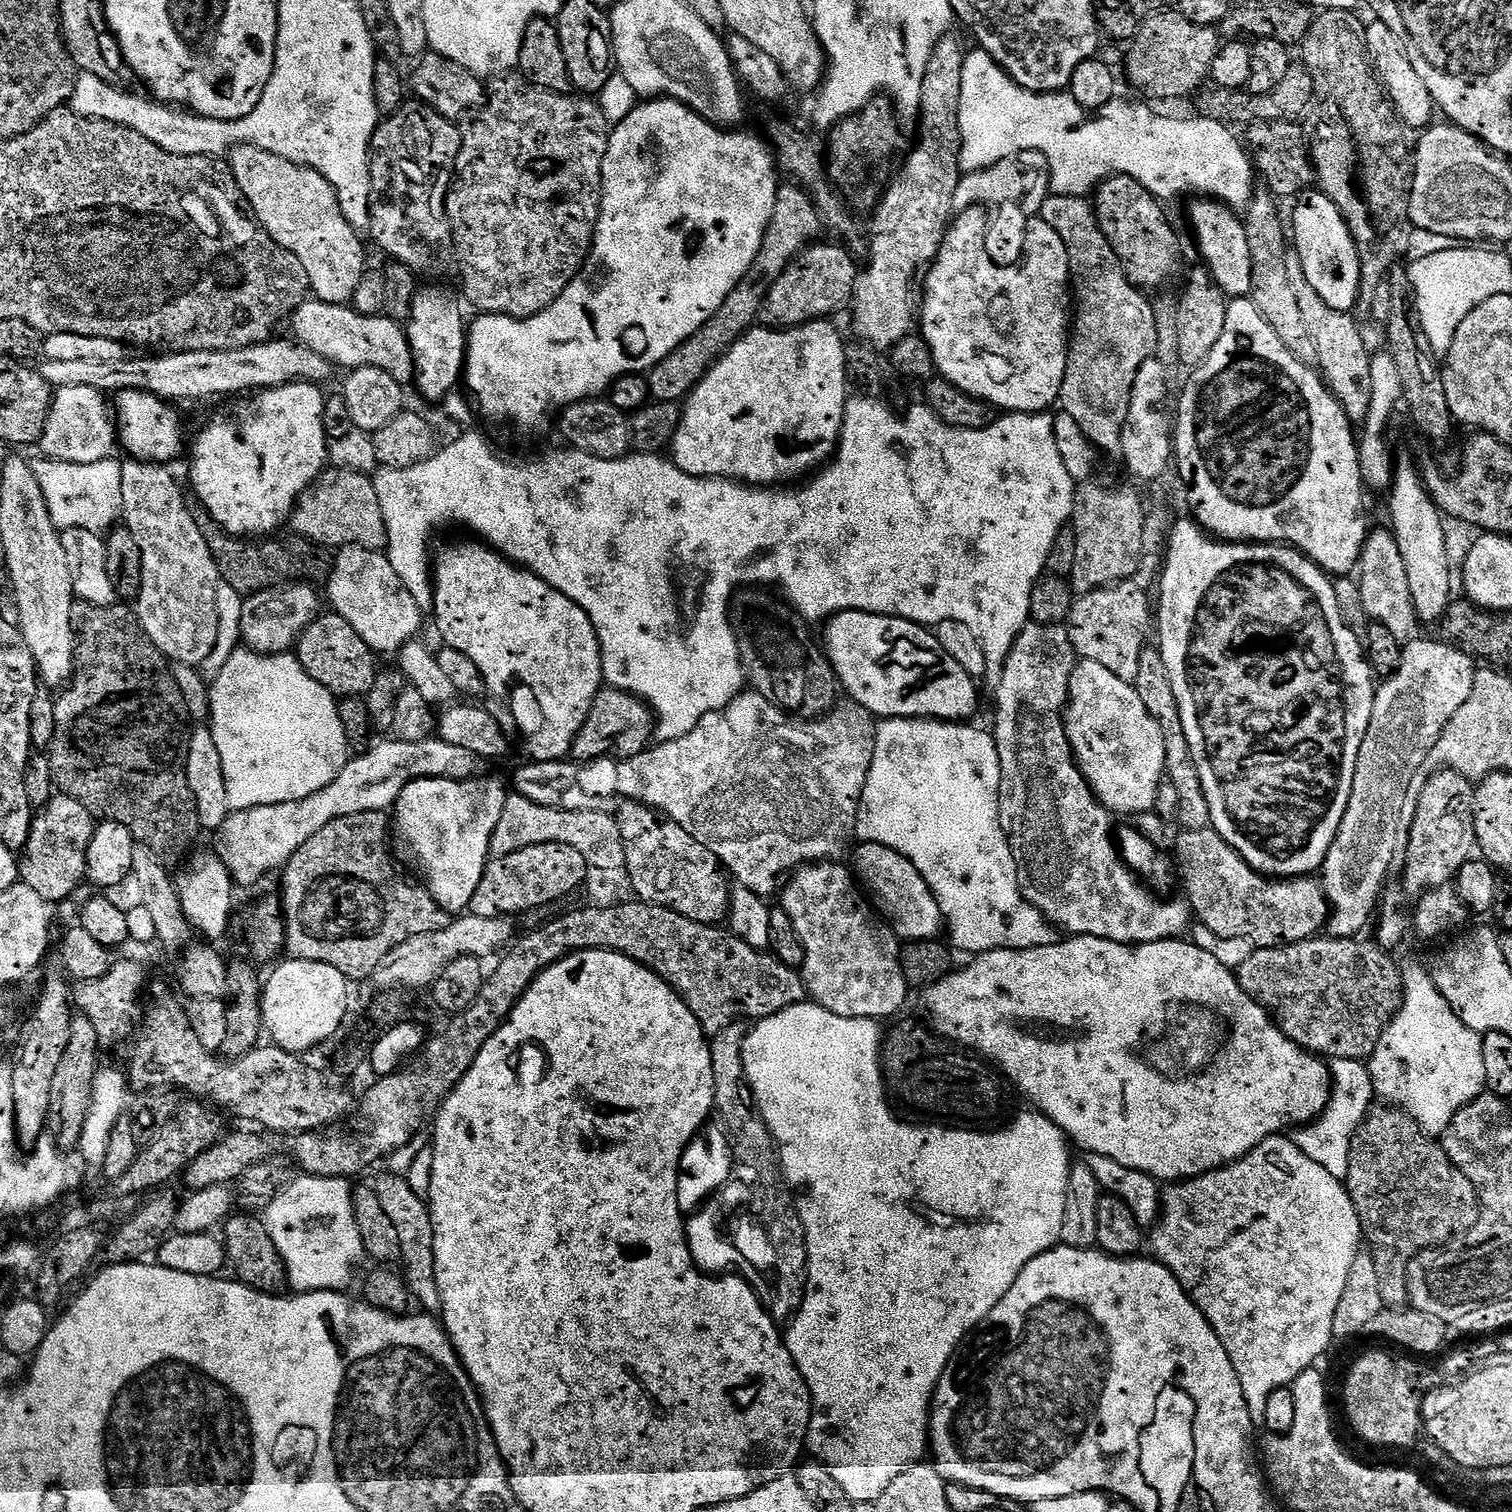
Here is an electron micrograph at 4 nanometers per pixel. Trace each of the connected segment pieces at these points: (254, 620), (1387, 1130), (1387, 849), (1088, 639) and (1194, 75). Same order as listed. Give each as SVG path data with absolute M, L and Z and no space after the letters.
M281 582L243 597L240 639L247 647L264 654L288 652L297 643L304 627L321 611L322 596L308 582Z
M1373 1106L1368 1109L1368 1116L1358 1126L1358 1130L1354 1134L1354 1138L1350 1142L1350 1166L1348 1167L1348 1178L1346 1187L1350 1198L1354 1202L1354 1210L1360 1219L1360 1231L1363 1239L1366 1241L1367 1247L1372 1253L1372 1261L1374 1261L1378 1270L1379 1286L1406 1286L1406 1269L1408 1263L1426 1248L1439 1248L1441 1245L1447 1245L1453 1236L1470 1230L1478 1222L1478 1214L1480 1213L1480 1200L1476 1197L1474 1186L1470 1182L1470 1178L1466 1178L1466 1174L1462 1174L1448 1160L1448 1155L1444 1152L1443 1147L1439 1143L1436 1144L1429 1133L1423 1132L1420 1125L1404 1111L1403 1108L1395 1106Z
M1413 638L1403 645L1400 664L1397 665L1393 674L1387 677L1376 689L1376 697L1374 698L1374 706L1370 714L1370 720L1366 726L1366 732L1362 738L1362 746L1358 750L1356 765L1354 766L1354 782L1350 790L1350 798L1346 802L1346 810L1342 814L1342 822L1338 826L1338 834L1334 838L1334 842L1330 846L1330 850L1326 854L1322 865L1322 873L1324 872L1324 892L1328 895L1328 904L1332 907L1332 917L1328 920L1329 937L1359 937L1360 932L1368 924L1368 919L1373 919L1374 912L1378 903L1376 899L1380 896L1380 887L1384 884L1384 879L1388 876L1388 867L1394 864L1395 839L1397 837L1398 814L1402 805L1402 796L1404 792L1404 784L1412 774L1423 765L1428 759L1428 753L1432 751L1432 747L1436 744L1436 739L1442 734L1442 730L1447 726L1452 715L1458 710L1458 706L1462 706L1462 702L1466 702L1466 698L1472 689L1472 678L1474 675L1473 657L1467 656L1465 652L1461 652L1458 648L1451 648L1448 644L1441 644L1439 639L1420 640L1421 638Z
M1126 579L1077 595L1066 621L1071 651L1075 655L1077 652L1080 660L1098 662L1110 674L1129 682L1135 681L1138 674L1138 658L1148 636L1148 596L1132 583Z
M1161 10L1145 15L1139 21L1134 35L1131 37L1132 49L1128 52L1128 76L1136 88L1141 88L1148 96L1154 96L1157 101L1191 97L1192 91L1203 80L1207 81L1212 69L1214 54L1220 48L1222 37L1215 27L1207 28L1190 22L1179 10Z

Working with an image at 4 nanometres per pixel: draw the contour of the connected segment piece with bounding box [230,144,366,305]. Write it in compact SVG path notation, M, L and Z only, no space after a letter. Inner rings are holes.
M238 144L230 152L232 176L248 199L251 215L261 228L278 242L306 270L311 295L327 304L347 305L358 282L364 277L364 244L340 209L334 186L318 170L270 154L253 144Z

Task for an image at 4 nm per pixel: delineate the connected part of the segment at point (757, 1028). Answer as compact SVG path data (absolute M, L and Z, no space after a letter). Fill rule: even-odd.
M805 1002L790 1006L786 1010L782 1010L773 1016L768 1016L764 1020L757 1020L751 1026L753 1028L749 1027L747 1029L744 1044L740 1048L740 1053L744 1059L744 1078L747 1080L749 1088L752 1089L752 1099L756 1105L756 1111L759 1112L761 1118L766 1122L766 1126L770 1130L772 1139L778 1149L778 1168L782 1173L784 1183L788 1185L794 1197L796 1211L800 1214L800 1221L804 1227L806 1254L808 1255L804 1298L800 1301L800 1307L796 1309L790 1323L787 1325L787 1327L789 1326L788 1332L786 1328L788 1349L798 1366L798 1370L802 1374L804 1385L808 1388L808 1393L812 1399L812 1417L808 1420L806 1448L809 1453L813 1452L811 1455L817 1461L824 1464L832 1472L835 1481L838 1482L839 1486L842 1486L846 1494L852 1499L852 1503L858 1505L862 1502L870 1502L874 1498L878 1498L878 1494L882 1494L886 1490L886 1486L890 1486L890 1482L894 1482L894 1478L898 1478L898 1474L905 1472L911 1464L917 1463L923 1457L920 1455L926 1452L930 1444L930 1405L932 1396L936 1392L936 1383L940 1380L942 1370L948 1365L948 1359L951 1356L955 1356L956 1349L959 1348L961 1340L988 1317L990 1310L994 1310L994 1306L998 1306L998 1302L1004 1297L1006 1290L1010 1290L1010 1286L1014 1286L1020 1271L1031 1260L1038 1258L1038 1254L1049 1252L1051 1248L1057 1247L1060 1244L1060 1231L1062 1230L1062 1218L1064 1217L1064 1193L1068 1191L1068 1169L1070 1167L1068 1148L1070 1149L1070 1144L1060 1127L1050 1117L1036 1110L1027 1110L1028 1112L1022 1113L1009 1128L1004 1128L1001 1132L995 1132L996 1130L977 1132L975 1130L961 1130L947 1126L925 1126L920 1122L912 1123L916 1125L904 1125L902 1121L895 1120L892 1117L893 1109L886 1103L886 1089L880 1067L882 1031L880 1032L881 1025L877 1021L842 1018L838 1014L826 1010L820 1004Z

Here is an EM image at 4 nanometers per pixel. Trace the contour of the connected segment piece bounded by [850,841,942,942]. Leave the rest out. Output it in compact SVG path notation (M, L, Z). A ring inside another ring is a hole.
M861 841L853 856L851 869L873 909L885 920L899 939L931 940L942 932L940 907L918 870L904 855L881 843Z

